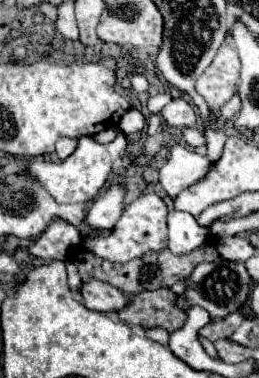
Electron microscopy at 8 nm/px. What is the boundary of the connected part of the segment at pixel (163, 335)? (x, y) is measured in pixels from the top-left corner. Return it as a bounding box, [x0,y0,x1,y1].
[146,327,169,345]

